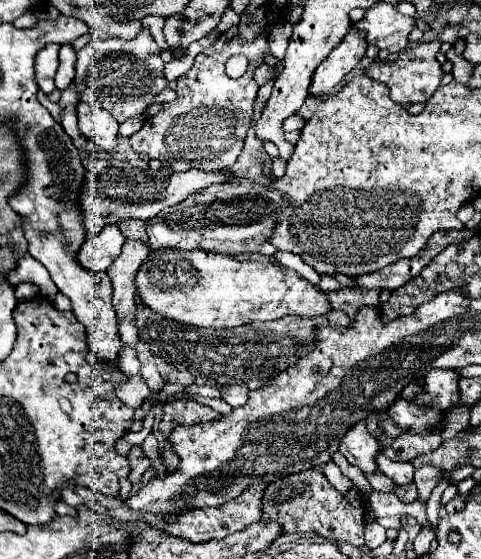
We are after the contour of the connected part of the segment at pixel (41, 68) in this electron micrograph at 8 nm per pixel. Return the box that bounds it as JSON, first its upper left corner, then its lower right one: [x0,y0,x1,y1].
[35,44,59,96]

